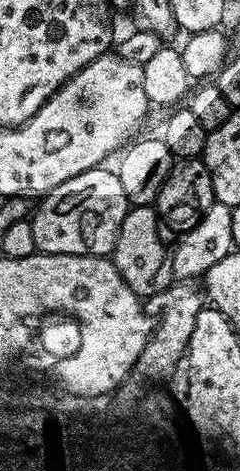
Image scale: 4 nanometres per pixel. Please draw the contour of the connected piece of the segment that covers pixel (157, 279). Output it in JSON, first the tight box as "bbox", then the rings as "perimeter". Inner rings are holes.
{"bbox":[112,205,172,300],"perimeter":[[[153,205],[130,206],[124,216],[124,224],[120,224],[120,232],[112,251],[116,272],[120,272],[124,284],[128,284],[128,288],[132,288],[132,292],[143,300],[166,290],[172,284],[171,251],[162,243],[158,226],[160,219]]]}

